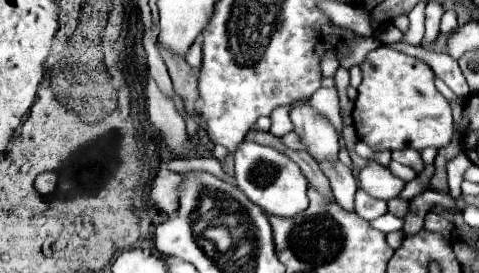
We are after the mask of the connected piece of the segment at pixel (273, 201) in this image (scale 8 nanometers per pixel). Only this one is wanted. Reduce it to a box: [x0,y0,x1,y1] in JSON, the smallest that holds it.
[235,141,309,217]

